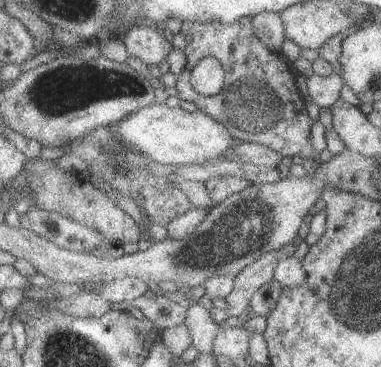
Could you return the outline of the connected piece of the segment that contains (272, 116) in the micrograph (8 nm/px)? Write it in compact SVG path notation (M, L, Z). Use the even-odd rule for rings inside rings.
M243 17L237 23L229 25L219 21L185 21L181 33L188 44L185 48L187 69L178 77L175 86L179 91L180 100L193 103L198 111L221 121L237 141L265 145L285 158L298 155L312 159L316 165L324 163L319 159L319 151L313 147L311 141L313 121L299 93L293 69L287 63L285 55L271 51L259 39L253 27L252 17ZM205 57L217 57L225 69L225 86L223 91L215 96L201 95L191 85L193 69Z

